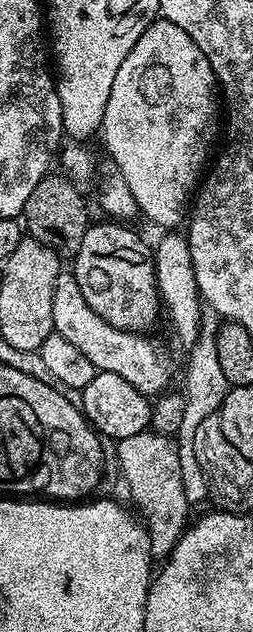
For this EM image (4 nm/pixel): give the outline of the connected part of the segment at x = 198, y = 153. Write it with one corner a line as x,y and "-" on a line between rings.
163,17
153,20
139,41
135,41
123,65
119,65
99,135
105,138
104,154
113,160
119,173
123,173
123,181
127,181
127,189
131,189
131,197
135,197
138,212
146,215
155,226
165,227
161,229
176,228
173,226
186,218
191,196
206,166
205,158
213,147
213,138
219,135
218,87
217,74
211,69
211,61
203,57
203,49
199,49
179,25

